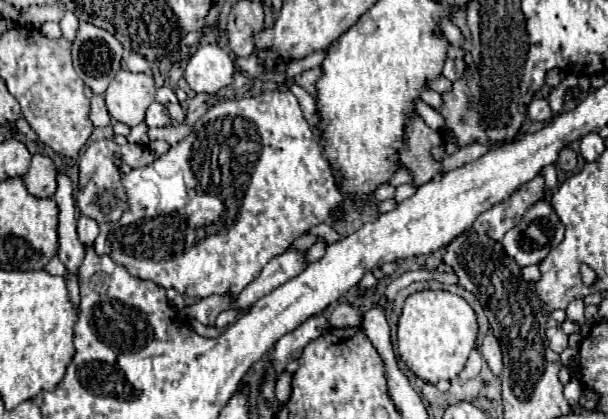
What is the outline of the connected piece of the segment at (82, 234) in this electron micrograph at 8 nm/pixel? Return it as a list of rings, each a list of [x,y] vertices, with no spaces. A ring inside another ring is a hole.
[[[80,216],[78,218],[78,238],[82,244],[92,244],[98,236],[98,224],[96,220],[88,218],[88,216]]]

